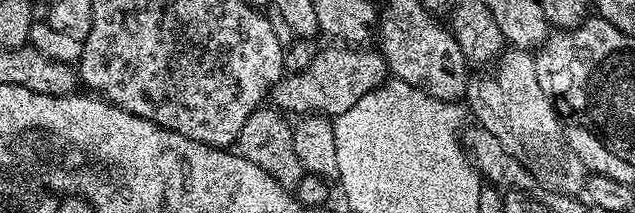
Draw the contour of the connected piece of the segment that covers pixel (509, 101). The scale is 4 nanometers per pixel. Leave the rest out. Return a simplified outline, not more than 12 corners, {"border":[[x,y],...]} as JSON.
{"border":[[503,50],[464,99],[537,182],[577,196],[588,172],[536,81]]}

